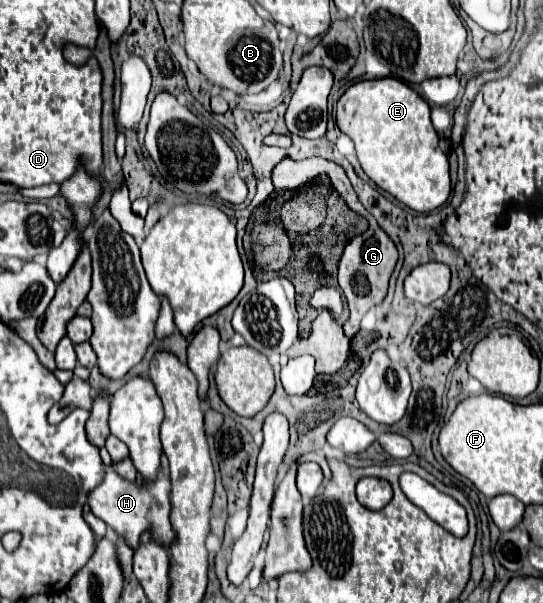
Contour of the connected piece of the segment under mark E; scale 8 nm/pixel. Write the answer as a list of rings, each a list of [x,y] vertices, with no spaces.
[[[394,77],[358,81],[346,89],[336,105],[336,123],[354,145],[364,173],[402,205],[428,213],[450,197],[448,157],[438,147],[428,103]]]

